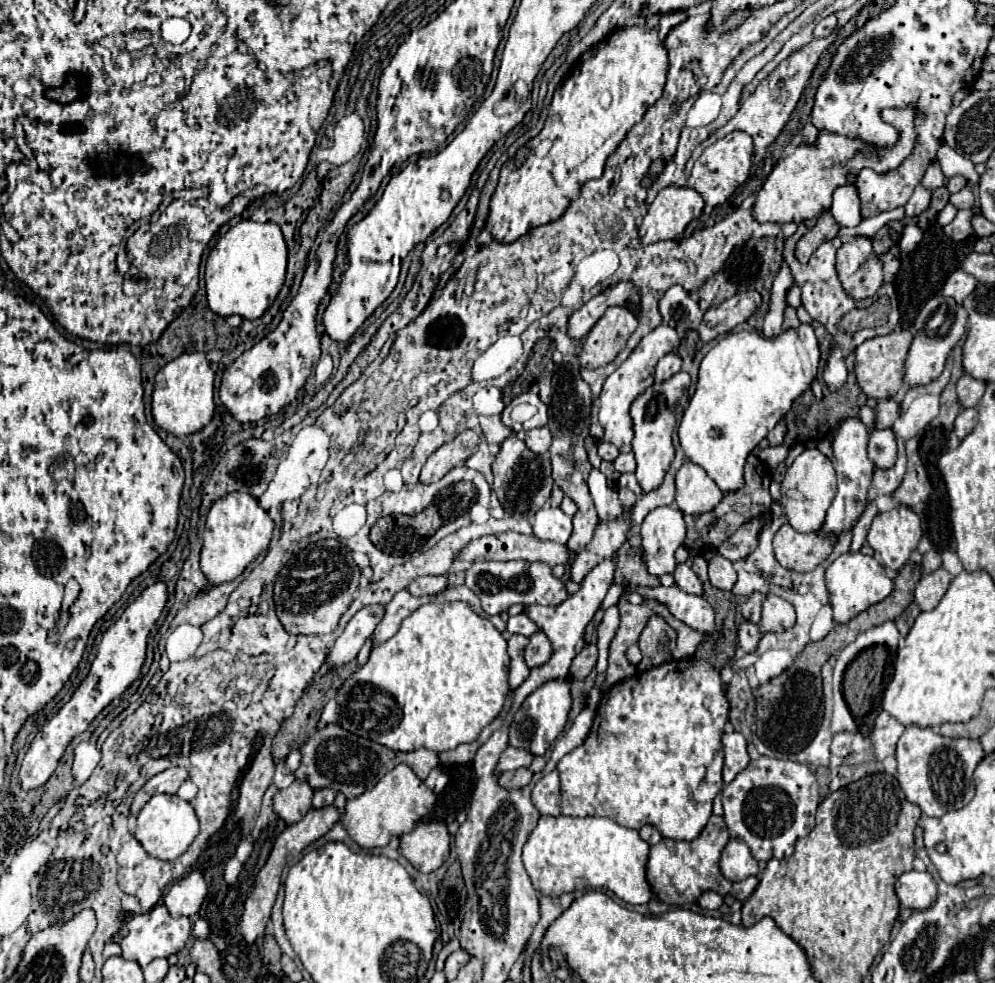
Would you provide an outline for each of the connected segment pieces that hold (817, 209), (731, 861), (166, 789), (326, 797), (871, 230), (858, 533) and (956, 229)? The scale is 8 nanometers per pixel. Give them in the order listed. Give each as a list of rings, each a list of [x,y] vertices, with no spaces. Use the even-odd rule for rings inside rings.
[[[904,107],[904,109],[884,109],[880,117],[884,123],[896,127],[898,141],[892,147],[872,147],[864,143],[862,139],[848,139],[844,135],[836,135],[830,131],[820,129],[820,139],[816,139],[816,147],[804,147],[804,143],[798,143],[792,147],[774,167],[774,171],[768,175],[764,187],[758,193],[758,199],[754,203],[754,219],[760,223],[772,221],[772,223],[788,223],[796,221],[802,223],[810,217],[822,215],[832,205],[832,193],[838,187],[854,185],[856,175],[862,169],[874,169],[876,173],[888,173],[908,155],[912,155],[912,147],[916,145],[916,107]]]
[[[740,839],[728,841],[728,845],[724,847],[722,857],[720,857],[720,869],[728,881],[744,881],[750,875],[760,873],[758,861],[752,859],[748,845]]]
[[[172,767],[172,769],[166,769],[158,775],[154,775],[134,797],[134,803],[132,803],[132,809],[130,813],[136,815],[152,795],[156,793],[176,793],[180,789],[180,785],[188,779],[188,771],[184,771],[184,767]]]
[[[324,787],[324,789],[316,789],[314,791],[314,801],[312,805],[314,807],[322,807],[322,805],[332,805],[334,803],[334,797],[336,797],[336,791]]]
[[[898,207],[891,211],[882,212],[874,217],[862,219],[855,228],[842,227],[840,237],[846,241],[856,235],[864,235],[873,238],[876,233],[892,220],[902,220],[905,217],[904,207]]]
[[[868,503],[868,505],[866,505],[866,511],[862,513],[862,517],[858,519],[858,523],[856,523],[854,531],[852,531],[852,533],[854,533],[854,539],[852,539],[850,551],[858,553],[858,551],[862,549],[862,545],[866,543],[866,535],[868,535],[868,531],[870,531],[870,525],[872,525],[874,517],[876,517],[876,503]]]
[[[962,209],[958,211],[956,219],[944,227],[944,233],[948,237],[952,237],[954,241],[964,241],[968,237],[974,237],[974,229],[972,229],[972,217],[974,217],[974,209]]]

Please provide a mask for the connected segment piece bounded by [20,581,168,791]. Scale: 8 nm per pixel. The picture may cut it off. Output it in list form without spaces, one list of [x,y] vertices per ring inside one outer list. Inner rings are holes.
[[[154,583],[150,587],[146,587],[142,591],[142,595],[128,605],[128,609],[122,613],[122,617],[102,635],[96,659],[92,661],[90,673],[88,677],[82,681],[82,685],[74,691],[74,695],[70,697],[70,701],[36,733],[36,737],[32,739],[22,767],[20,767],[20,783],[22,789],[36,789],[40,785],[44,785],[48,781],[48,777],[54,773],[64,749],[68,747],[68,743],[84,733],[88,729],[88,725],[92,723],[92,719],[116,697],[120,697],[140,675],[142,663],[146,659],[146,641],[148,641],[148,633],[154,627],[154,623],[158,621],[164,605],[168,601],[168,591],[164,583]]]

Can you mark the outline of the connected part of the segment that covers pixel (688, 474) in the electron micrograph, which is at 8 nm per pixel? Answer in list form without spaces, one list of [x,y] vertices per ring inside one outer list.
[[[684,461],[684,465],[676,473],[676,505],[682,513],[698,515],[712,511],[722,497],[724,493],[720,491],[720,487],[700,465]]]

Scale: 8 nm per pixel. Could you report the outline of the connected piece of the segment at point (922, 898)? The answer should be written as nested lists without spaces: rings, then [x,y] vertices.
[[[908,871],[896,881],[896,895],[900,907],[928,909],[936,901],[936,881],[928,871]]]

